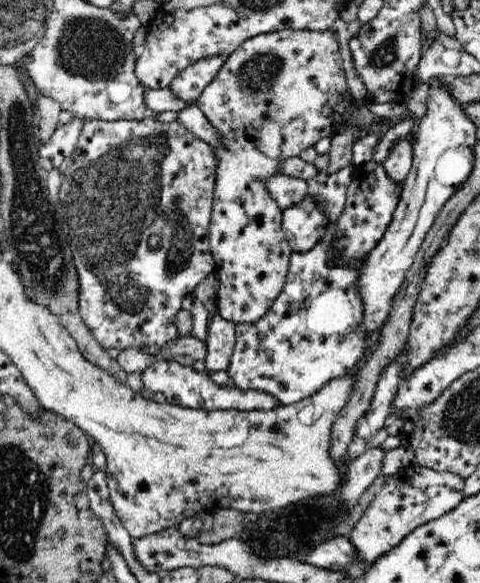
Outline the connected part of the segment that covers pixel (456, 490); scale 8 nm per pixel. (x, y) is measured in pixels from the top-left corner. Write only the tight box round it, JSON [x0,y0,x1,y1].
[347,465,464,564]

